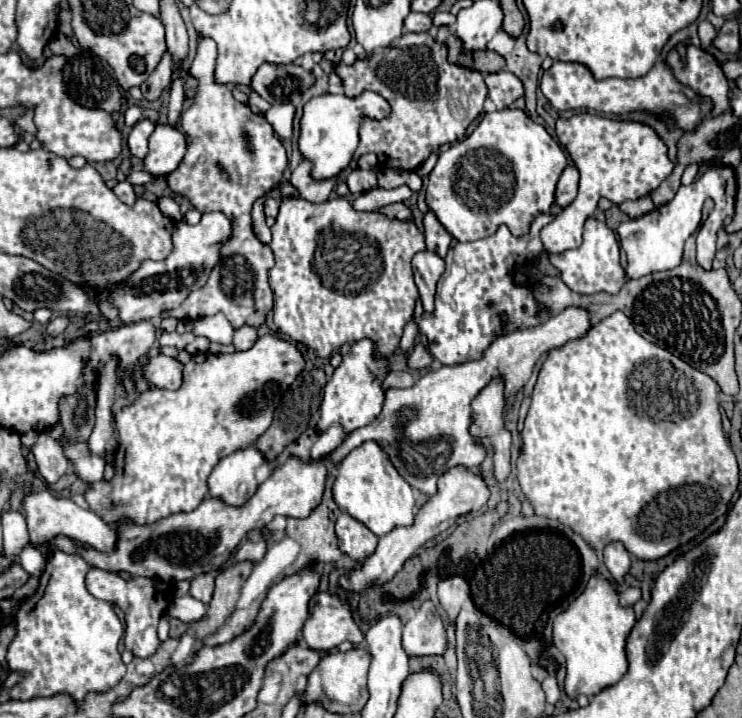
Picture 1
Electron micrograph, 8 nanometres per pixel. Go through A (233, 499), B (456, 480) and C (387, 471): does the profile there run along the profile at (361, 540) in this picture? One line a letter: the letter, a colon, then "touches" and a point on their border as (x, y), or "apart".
A: apart
B: touches (372, 553)
C: touches (360, 522)

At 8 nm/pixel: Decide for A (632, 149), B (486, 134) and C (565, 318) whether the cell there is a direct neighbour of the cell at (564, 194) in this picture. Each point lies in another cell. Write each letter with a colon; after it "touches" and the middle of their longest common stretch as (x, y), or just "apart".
A: touches (578, 185)
B: touches (556, 184)
C: apart

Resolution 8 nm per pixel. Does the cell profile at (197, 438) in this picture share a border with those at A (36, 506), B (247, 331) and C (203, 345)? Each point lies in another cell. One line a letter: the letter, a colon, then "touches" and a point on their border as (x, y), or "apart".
A: touches (102, 518)
B: touches (247, 348)
C: touches (200, 352)

